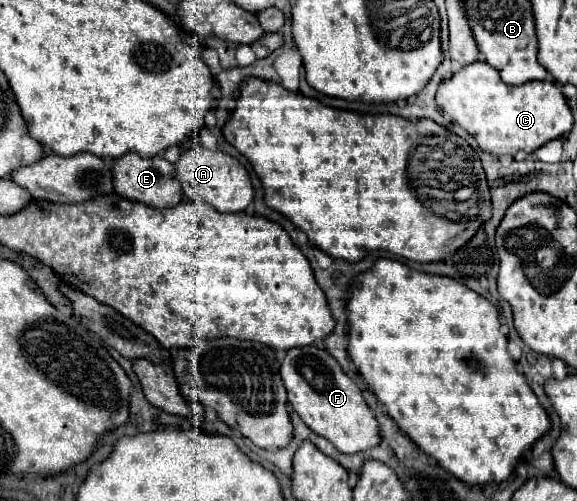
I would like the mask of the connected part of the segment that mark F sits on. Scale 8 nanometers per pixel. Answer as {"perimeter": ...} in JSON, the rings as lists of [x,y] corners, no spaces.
{"perimeter":[[[321,346],[291,348],[281,360],[281,378],[287,390],[287,400],[291,408],[301,416],[301,420],[319,436],[331,440],[337,450],[345,454],[355,454],[367,450],[379,442],[377,420],[369,406],[365,404],[361,390],[351,382],[351,378],[341,370],[337,360]]]}

